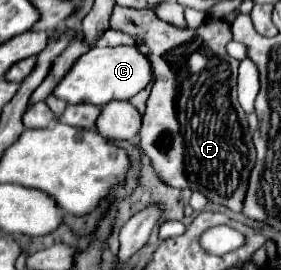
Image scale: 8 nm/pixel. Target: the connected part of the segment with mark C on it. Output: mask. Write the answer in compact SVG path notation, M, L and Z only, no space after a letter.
M137 45L119 47L95 47L81 55L65 79L55 87L53 95L65 99L69 105L91 103L103 107L109 101L127 101L151 83L153 71L147 55L143 55Z

